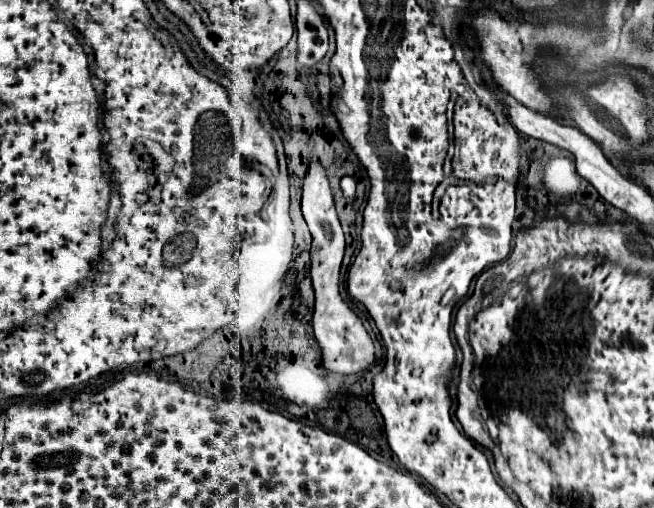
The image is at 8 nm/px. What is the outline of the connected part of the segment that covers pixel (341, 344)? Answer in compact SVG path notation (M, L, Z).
M319 161L309 163L309 169L303 181L301 211L313 235L311 269L309 269L309 275L313 279L313 289L315 289L313 329L323 351L323 367L333 373L343 373L343 375L363 371L373 365L375 347L361 319L351 311L347 301L341 297L341 265L343 265L343 255L345 255L345 237L343 237L341 223L335 213L335 201L333 201L333 191L329 185L327 171Z

